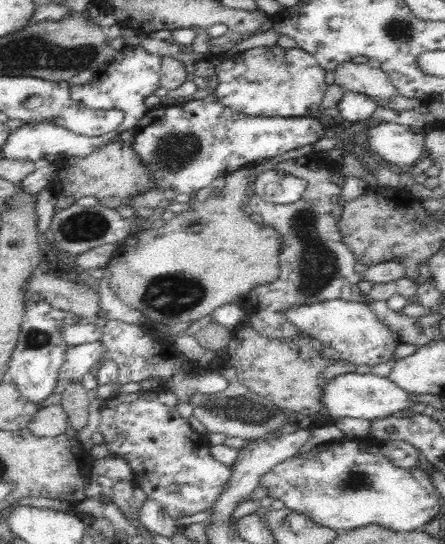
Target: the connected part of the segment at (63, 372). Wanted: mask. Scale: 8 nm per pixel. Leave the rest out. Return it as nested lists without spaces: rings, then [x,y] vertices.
[[[101,341],[69,346],[65,352],[63,365],[58,373],[58,380],[53,389],[52,400],[57,400],[61,394],[75,381],[81,381],[85,373],[93,372],[102,360],[111,359],[108,349]]]

